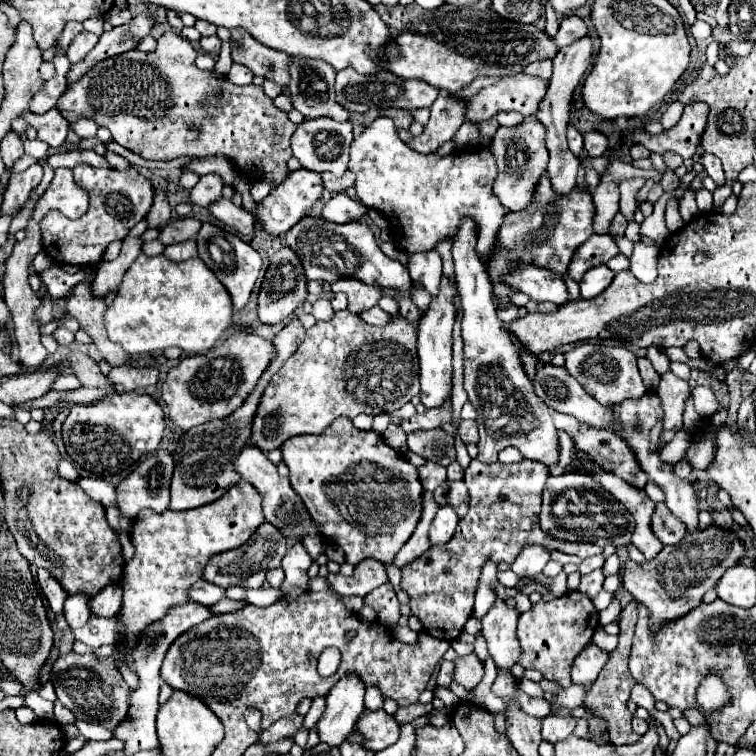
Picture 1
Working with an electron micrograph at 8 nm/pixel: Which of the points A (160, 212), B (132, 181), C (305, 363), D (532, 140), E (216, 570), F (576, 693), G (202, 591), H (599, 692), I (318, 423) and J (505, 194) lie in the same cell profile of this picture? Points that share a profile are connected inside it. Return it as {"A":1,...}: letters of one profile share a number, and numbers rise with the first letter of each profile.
{"A":1,"B":2,"C":3,"D":4,"E":5,"F":6,"G":7,"H":8,"I":3,"J":4}

